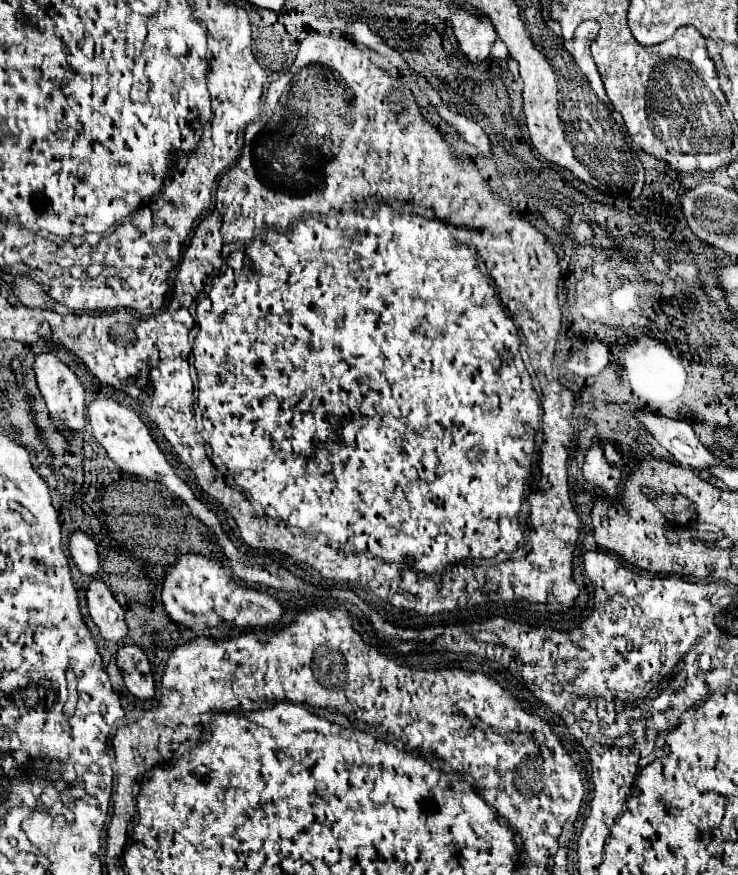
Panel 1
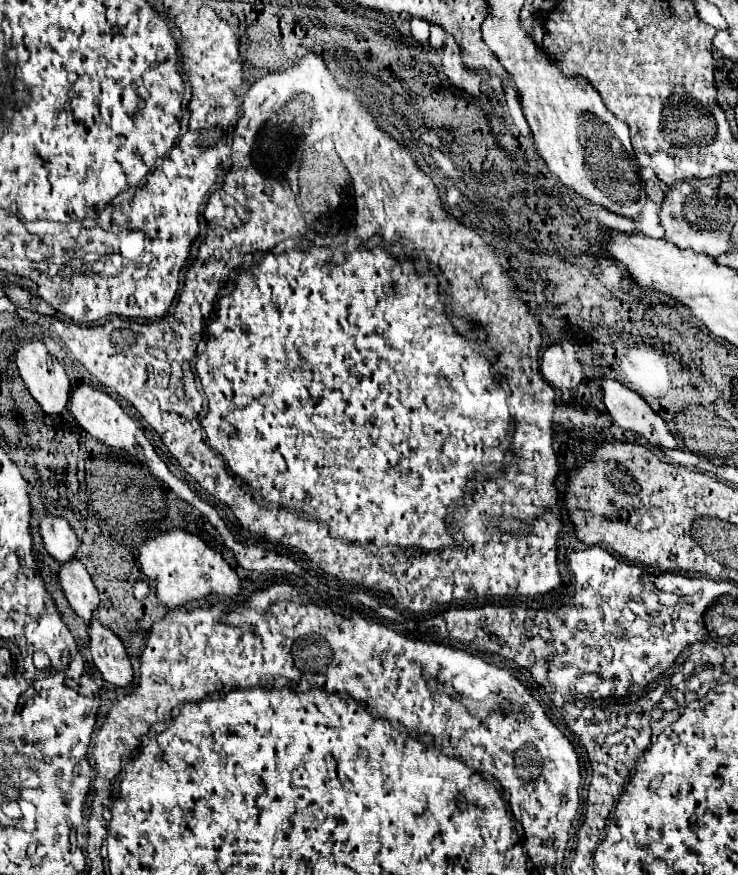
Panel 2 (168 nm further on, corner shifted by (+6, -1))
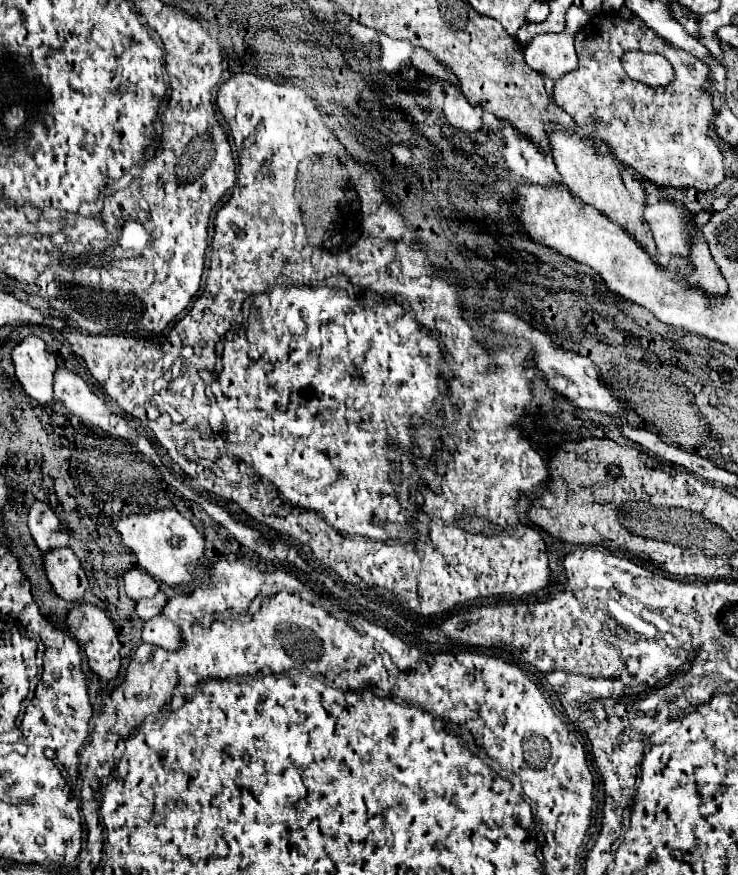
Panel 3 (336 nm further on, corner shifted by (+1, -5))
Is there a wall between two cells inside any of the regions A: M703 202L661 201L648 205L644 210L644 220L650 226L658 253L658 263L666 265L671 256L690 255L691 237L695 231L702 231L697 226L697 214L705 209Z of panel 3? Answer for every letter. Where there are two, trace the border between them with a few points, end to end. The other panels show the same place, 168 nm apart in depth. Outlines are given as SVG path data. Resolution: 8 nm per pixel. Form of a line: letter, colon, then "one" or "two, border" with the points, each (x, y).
A: one

